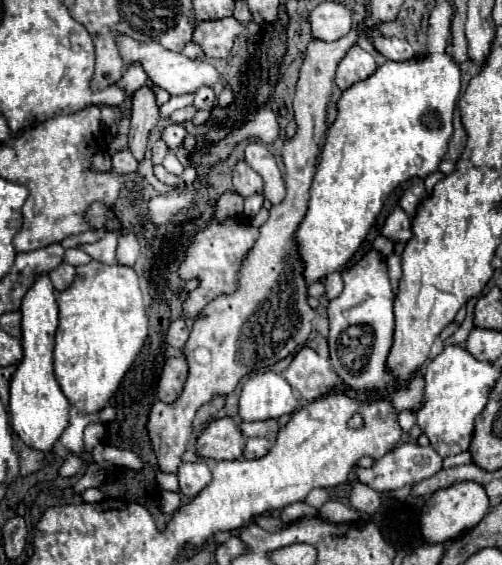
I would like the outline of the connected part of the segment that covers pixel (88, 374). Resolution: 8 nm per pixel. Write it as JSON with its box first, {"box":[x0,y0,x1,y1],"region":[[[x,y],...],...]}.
{"box":[54,261,148,413],"region":[[[90,261],[76,269],[74,283],[58,293],[60,321],[55,334],[54,375],[78,413],[104,409],[140,353],[148,335],[148,315],[138,275],[132,267]]]}

